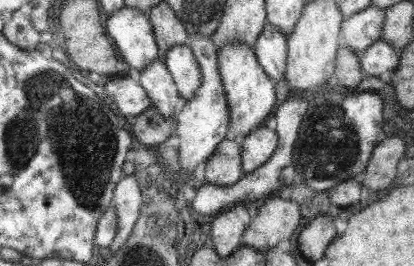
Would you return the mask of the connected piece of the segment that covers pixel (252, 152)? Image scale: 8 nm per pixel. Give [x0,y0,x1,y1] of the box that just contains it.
[241,126,278,173]

